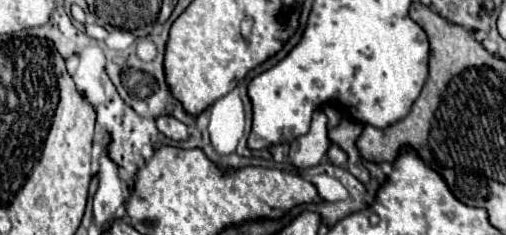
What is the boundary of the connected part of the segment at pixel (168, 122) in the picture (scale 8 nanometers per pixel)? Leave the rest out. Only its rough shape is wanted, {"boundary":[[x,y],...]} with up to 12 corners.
{"boundary":[[159,116],[157,128],[167,138],[187,140],[187,126],[173,116]]}

